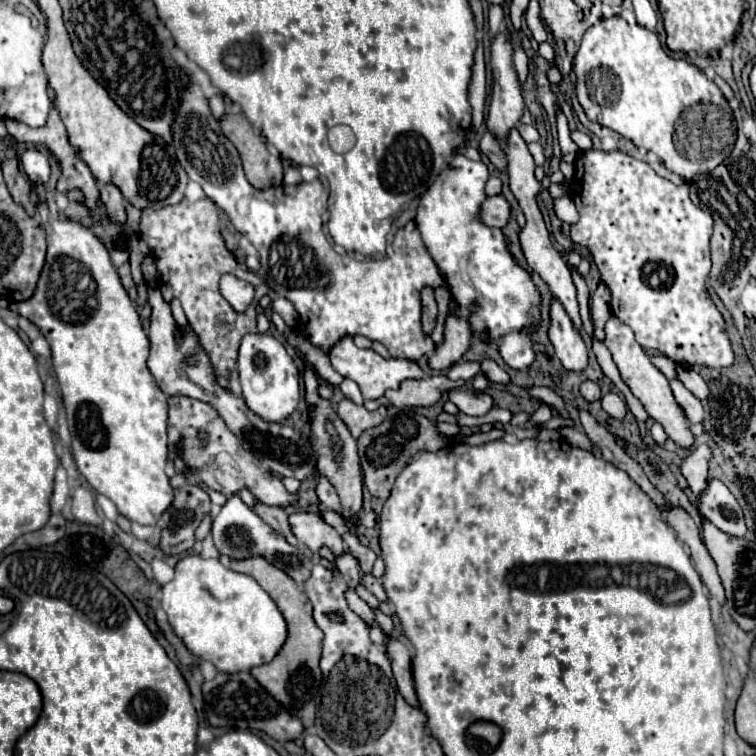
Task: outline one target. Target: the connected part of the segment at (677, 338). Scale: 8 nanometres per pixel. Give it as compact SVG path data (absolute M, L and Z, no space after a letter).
M588 150L576 160L570 198L580 214L580 220L570 228L572 244L584 248L592 256L602 282L610 290L612 314L632 328L636 342L644 350L658 350L676 364L706 364L712 368L732 364L734 352L724 332L724 320L706 290L706 276L712 266L708 248L712 216L692 204L688 186L676 186L660 178L646 162L620 150Z

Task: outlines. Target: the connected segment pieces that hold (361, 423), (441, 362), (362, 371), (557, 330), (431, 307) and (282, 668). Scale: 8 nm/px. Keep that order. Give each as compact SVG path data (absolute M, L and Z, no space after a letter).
M344 398L344 400L340 402L340 406L336 408L336 412L338 412L338 416L346 422L346 426L348 426L350 432L352 432L352 436L358 438L360 432L364 432L364 430L368 430L368 428L380 424L380 420L384 420L384 416L386 416L386 406L380 406L378 410L370 412L370 410L366 410L364 406L356 406L352 400Z
M452 298L448 306L448 316L444 324L444 342L436 346L434 354L428 358L428 366L432 370L448 370L452 364L456 364L466 352L472 342L472 330L468 324L468 318L456 316L458 302Z
M350 336L340 338L328 352L332 366L344 376L344 378L352 378L360 390L364 398L380 398L384 396L384 392L388 388L398 388L402 380L406 378L424 378L424 372L420 370L420 366L414 360L406 360L406 358L382 358L380 354L376 354L374 350L364 350L358 348Z
M552 298L550 302L550 328L548 338L554 346L556 358L564 364L566 370L584 370L588 366L588 352L578 328L564 312L564 306Z
M426 286L422 290L422 328L426 334L430 334L434 330L434 320L436 320L436 302L434 302L434 290L430 286Z
M260 556L250 558L250 560L232 560L232 570L246 574L246 576L252 576L266 590L266 594L276 602L282 616L286 618L288 640L286 640L284 648L280 650L280 654L272 662L252 668L252 676L292 716L298 716L306 708L306 704L314 698L314 694L318 692L318 686L322 682L318 660L320 660L320 644L322 644L324 634L320 632L320 628L316 626L316 622L312 618L312 604L304 596L302 588L288 574L280 572L276 566L268 564Z

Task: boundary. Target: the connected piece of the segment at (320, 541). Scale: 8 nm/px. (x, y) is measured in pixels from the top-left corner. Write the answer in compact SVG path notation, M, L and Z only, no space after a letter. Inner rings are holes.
M294 512L290 514L290 526L296 538L308 546L312 552L318 552L320 546L328 546L336 556L344 552L344 542L340 534L324 522L318 512Z

